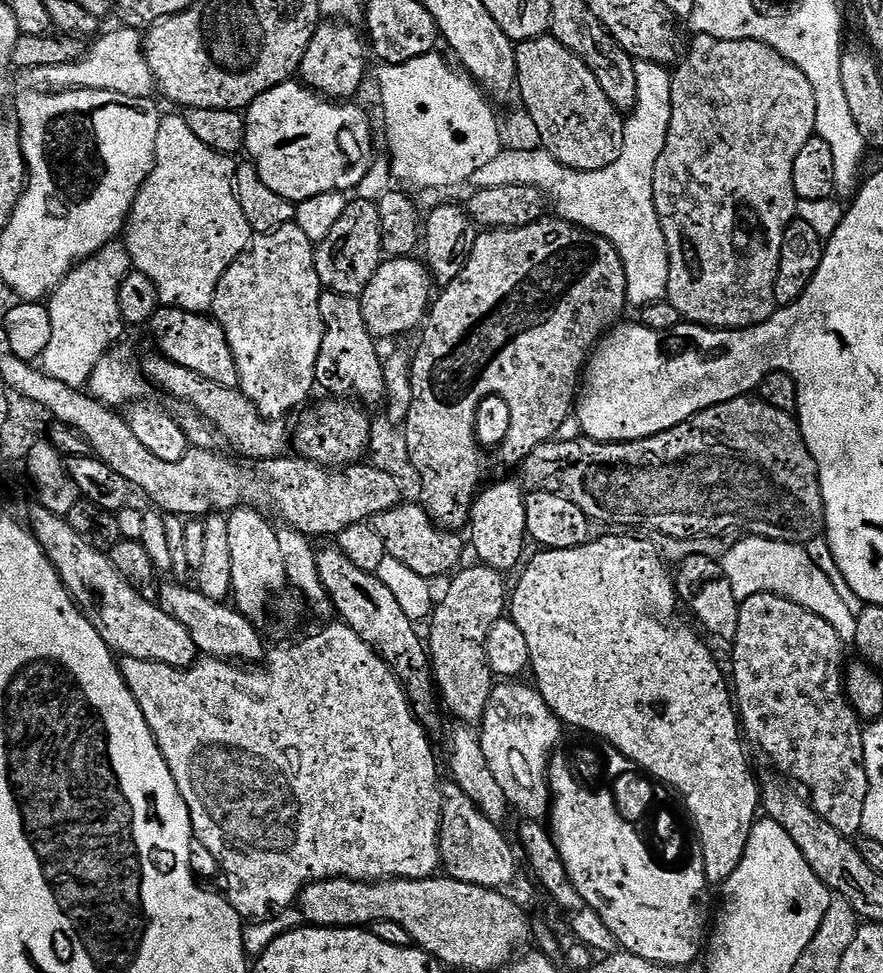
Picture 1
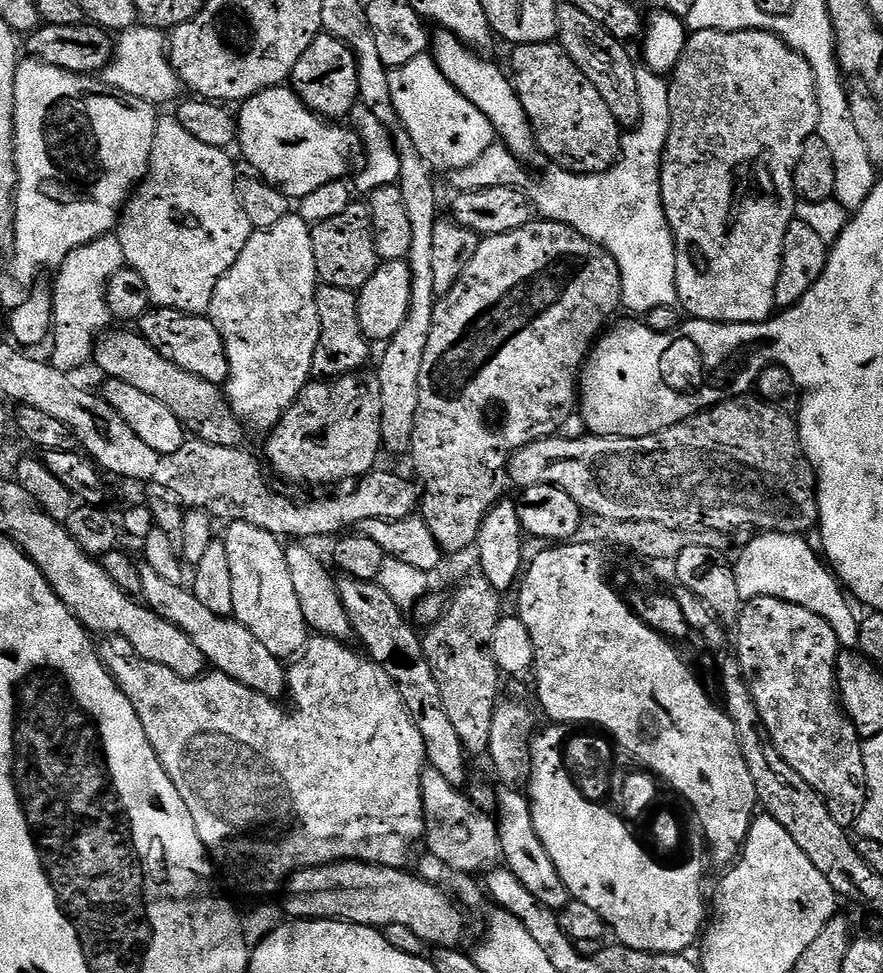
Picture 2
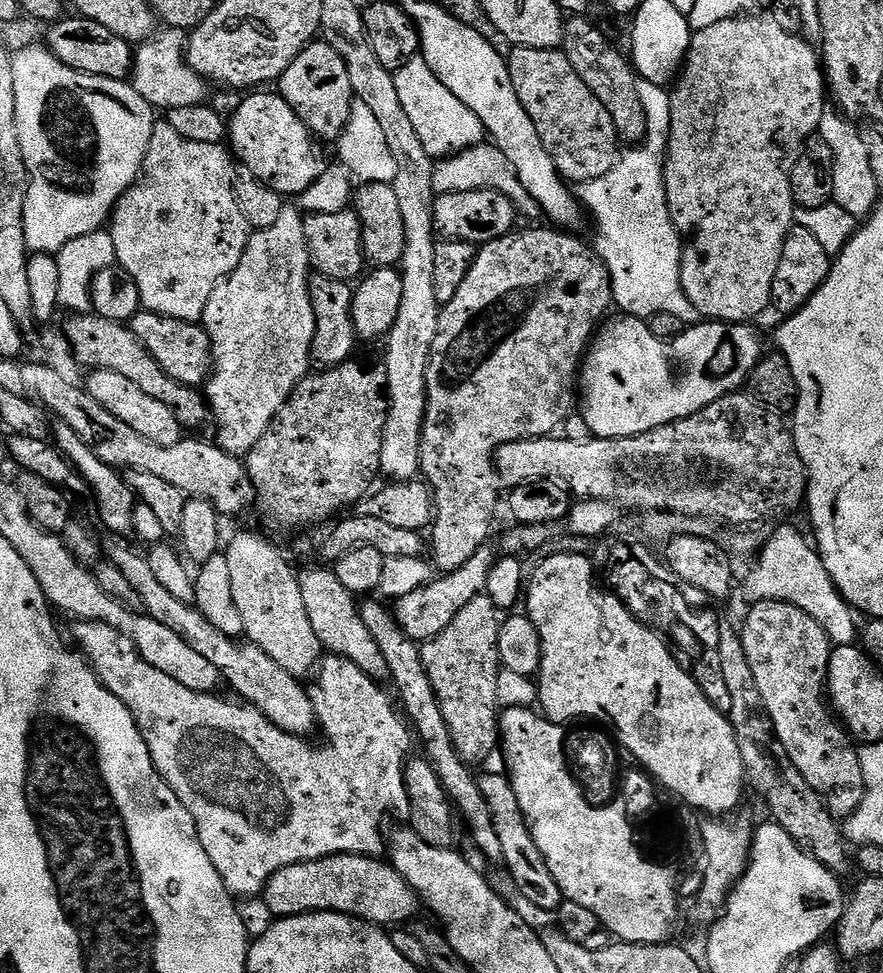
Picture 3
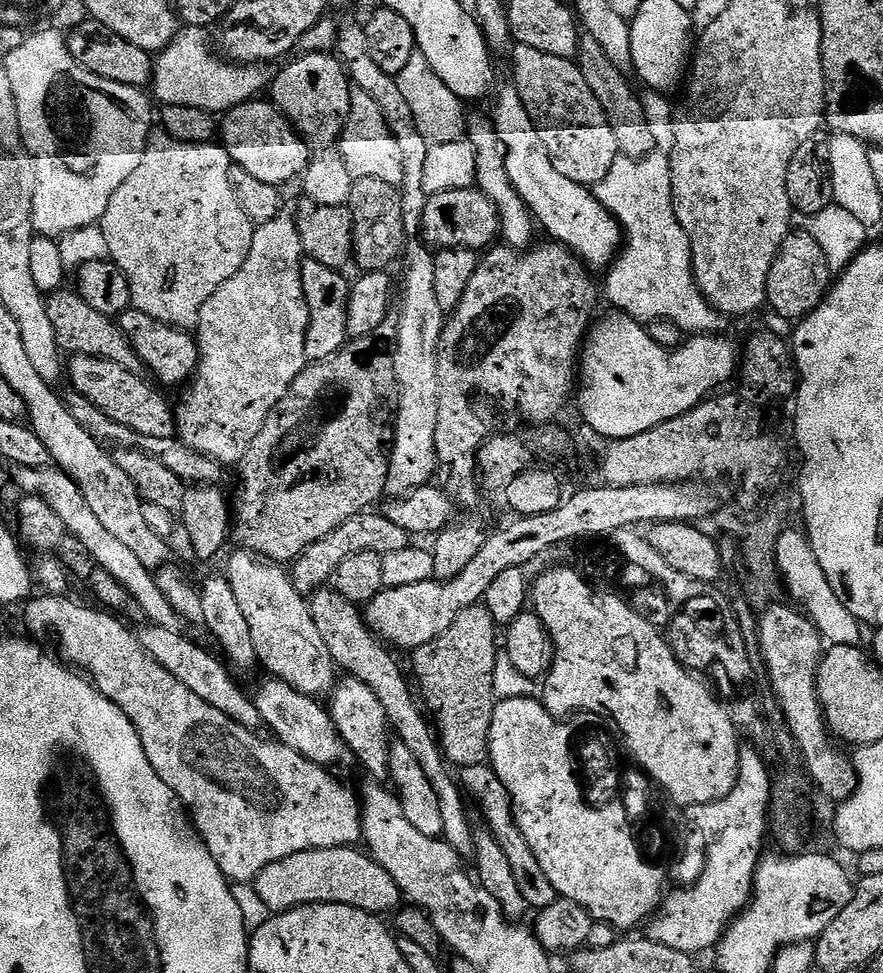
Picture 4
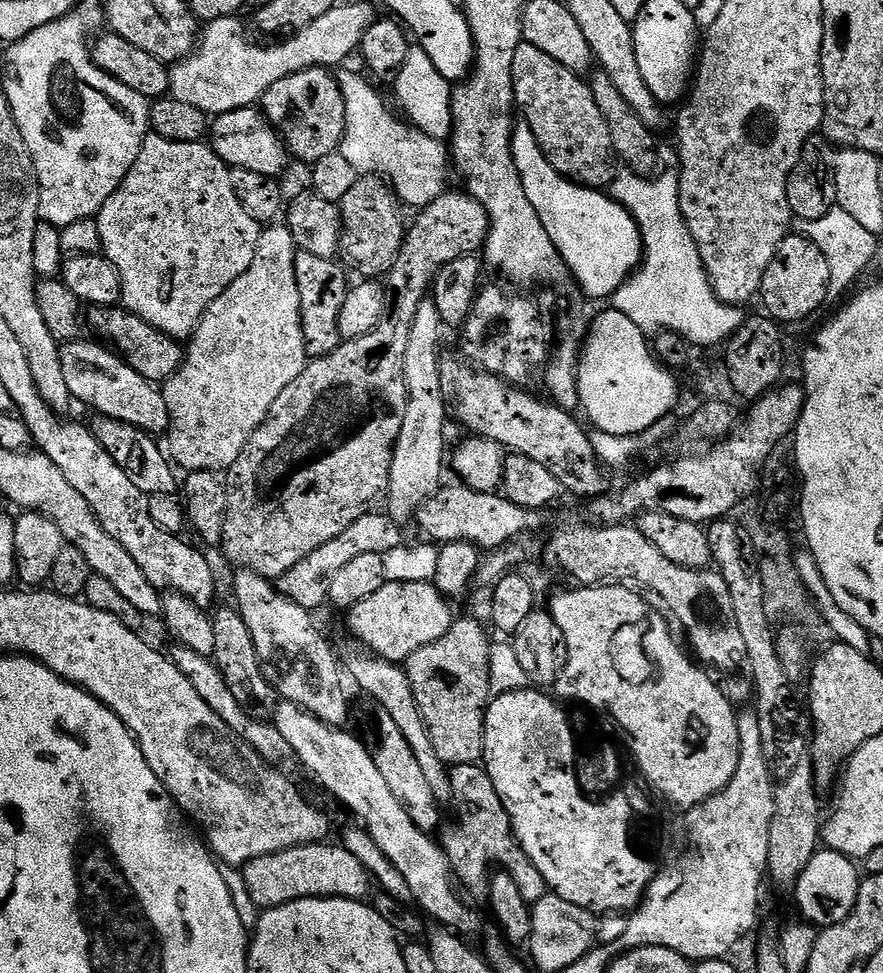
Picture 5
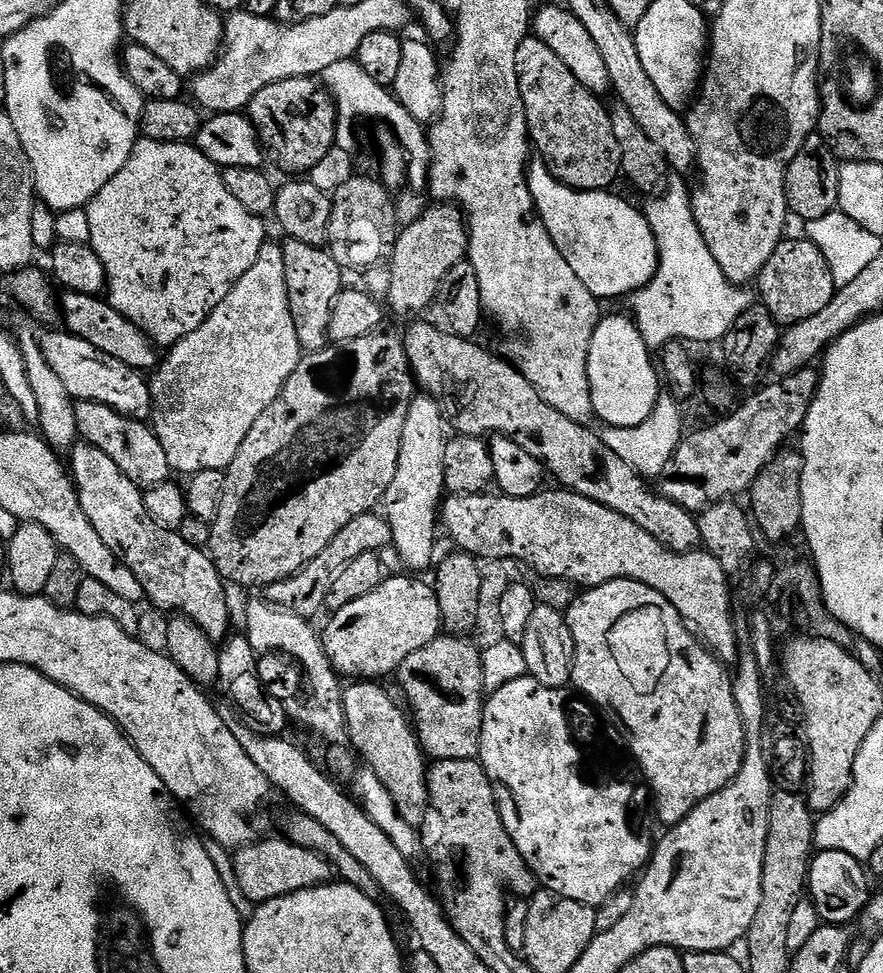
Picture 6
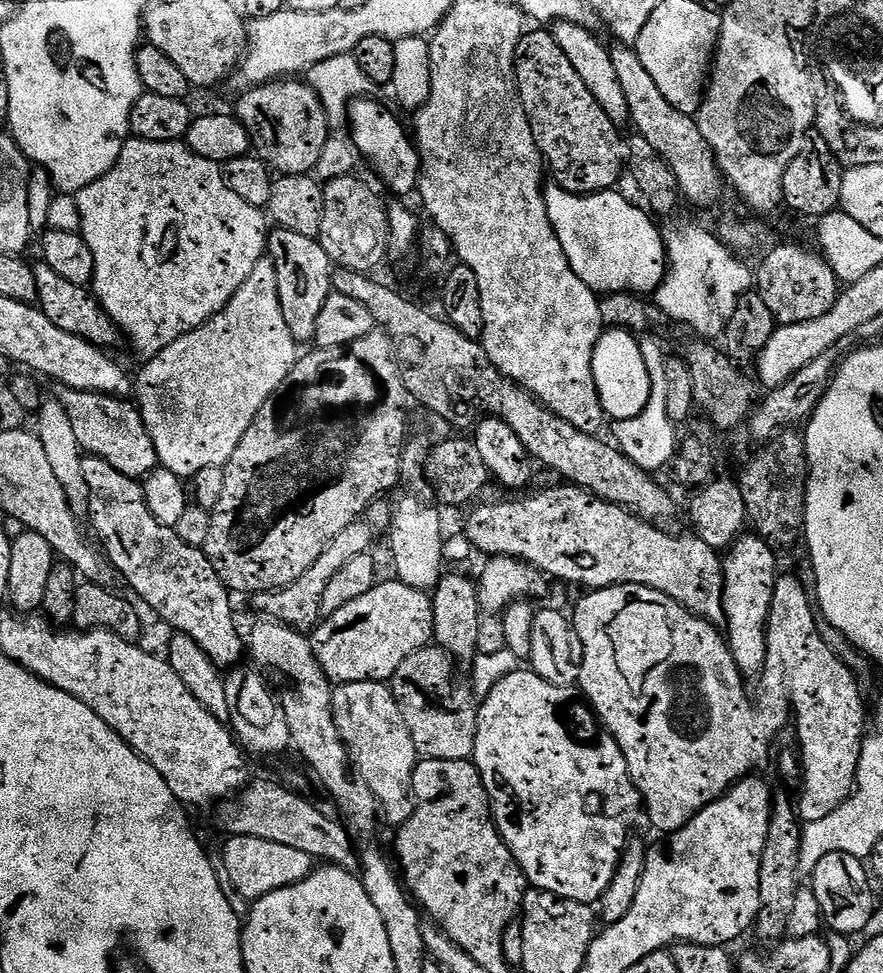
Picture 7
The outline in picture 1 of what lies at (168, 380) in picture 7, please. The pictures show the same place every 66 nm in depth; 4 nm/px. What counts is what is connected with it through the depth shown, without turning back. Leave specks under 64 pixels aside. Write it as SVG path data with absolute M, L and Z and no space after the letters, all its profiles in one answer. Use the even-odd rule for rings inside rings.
M295 222L282 226L273 232L262 232L253 235L248 249L229 266L226 274L222 274L222 278L218 282L218 290L214 294L214 302L210 309L211 315L220 323L222 330L226 334L226 338L230 342L230 350L234 354L234 362L238 366L240 391L244 392L246 398L250 398L257 410L268 417L269 420L278 420L287 417L287 412L292 412L299 404L306 403L308 395L312 392L312 388L315 389L317 387L316 367L318 366L318 350L322 350L322 334L324 333L322 314L320 313L321 291L322 285L318 278L318 270L316 269L316 249L314 242L310 238L306 238L306 234L302 234L302 230Z

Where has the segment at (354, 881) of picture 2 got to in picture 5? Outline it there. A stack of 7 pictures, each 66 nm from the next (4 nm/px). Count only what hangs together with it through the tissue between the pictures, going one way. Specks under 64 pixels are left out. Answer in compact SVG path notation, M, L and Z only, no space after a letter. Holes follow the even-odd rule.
M317 842L298 848L287 848L271 852L262 858L254 858L243 865L246 890L261 910L277 908L286 902L319 896L344 896L348 900L364 900L373 887L373 877L368 875L366 866L350 854L339 843Z

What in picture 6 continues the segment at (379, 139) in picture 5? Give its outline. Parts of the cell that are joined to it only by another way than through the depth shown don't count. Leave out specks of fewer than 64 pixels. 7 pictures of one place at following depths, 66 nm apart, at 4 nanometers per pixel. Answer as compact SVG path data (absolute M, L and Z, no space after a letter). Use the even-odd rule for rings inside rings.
M354 58L330 66L330 70L322 73L322 83L324 89L332 95L332 101L336 103L336 147L355 153L357 151L356 123L359 120L385 120L383 123L396 133L408 157L409 185L412 188L427 189L428 167L432 165L432 151L428 145L428 132L425 125L418 123L414 114L410 114L406 106L399 104L389 89L378 86L378 82L366 78L366 70L362 70L362 66L358 66Z

